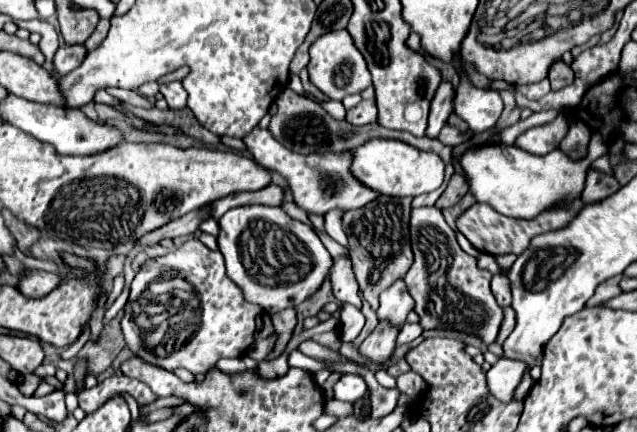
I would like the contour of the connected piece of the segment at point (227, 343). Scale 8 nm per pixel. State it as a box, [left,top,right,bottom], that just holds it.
[122,238,260,374]

